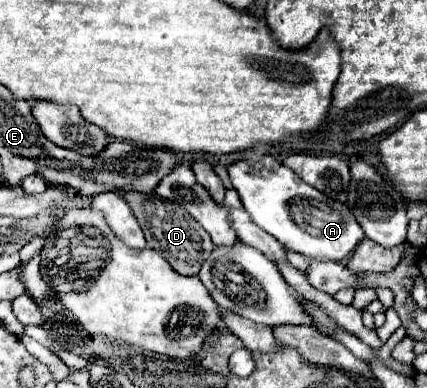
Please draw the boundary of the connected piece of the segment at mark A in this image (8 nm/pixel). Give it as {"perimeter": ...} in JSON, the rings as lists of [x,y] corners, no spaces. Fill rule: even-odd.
{"perimeter":[[[262,155],[234,161],[226,167],[226,171],[252,221],[292,251],[314,259],[342,261],[356,247],[356,243],[364,239],[362,227],[356,223],[354,215],[344,203],[332,201],[318,193],[314,187],[298,179],[290,167],[278,163],[274,157]]]}

